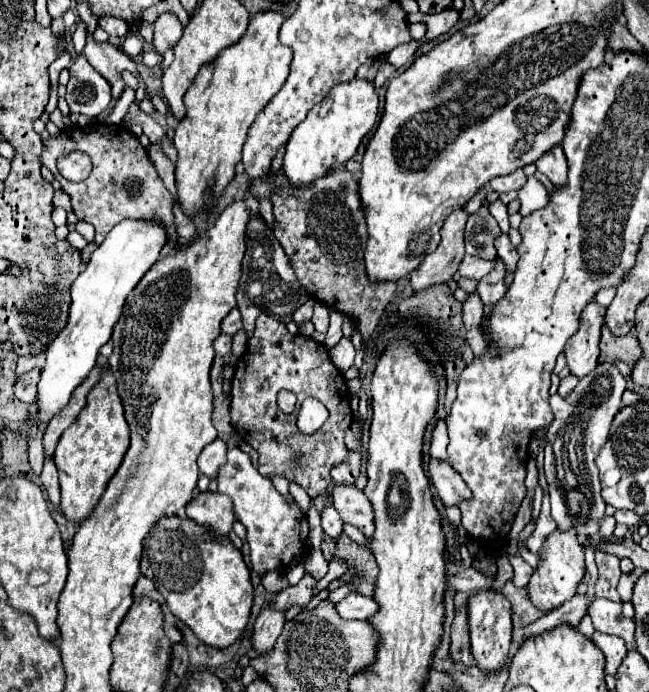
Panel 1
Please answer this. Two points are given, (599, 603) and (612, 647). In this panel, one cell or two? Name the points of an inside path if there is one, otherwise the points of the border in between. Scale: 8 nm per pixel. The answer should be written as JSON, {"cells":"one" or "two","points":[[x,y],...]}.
{"cells":"two","points":[[595,631],[602,632],[602,634],[605,635],[619,636],[621,639],[624,639],[624,642],[626,643],[628,649]]}

